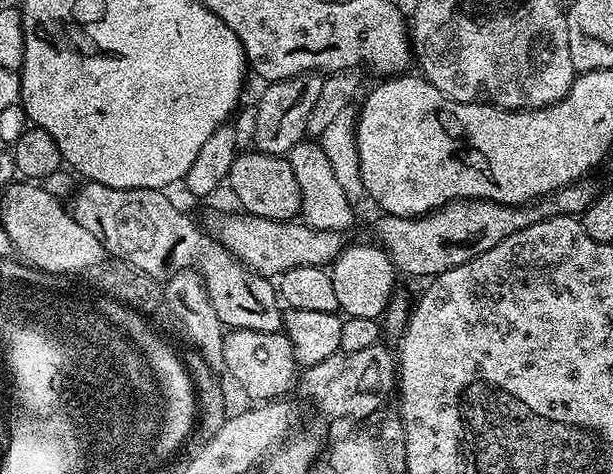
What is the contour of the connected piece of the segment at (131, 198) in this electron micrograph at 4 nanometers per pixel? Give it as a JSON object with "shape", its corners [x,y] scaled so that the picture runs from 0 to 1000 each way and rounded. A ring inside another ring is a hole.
{"shape":[[[144,380],[122,403],[124,420],[114,426],[114,447],[140,489],[147,489],[170,517],[184,546],[209,555],[219,568],[251,589],[268,591],[282,578],[297,578],[318,565],[333,593],[343,641],[356,658],[356,675],[367,692],[452,703],[460,688],[460,639],[454,612],[439,589],[414,578],[385,546],[344,492],[325,485],[277,420],[268,401],[201,401]]]}

